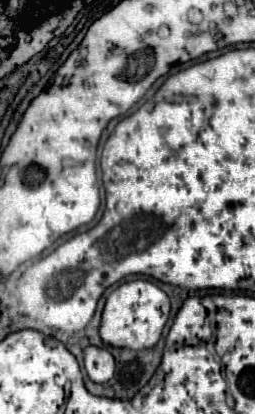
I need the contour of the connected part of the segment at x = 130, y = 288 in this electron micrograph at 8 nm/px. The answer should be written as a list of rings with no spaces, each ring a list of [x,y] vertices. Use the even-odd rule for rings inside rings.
[[[147,279],[125,282],[115,288],[105,302],[99,328],[101,339],[106,346],[115,348],[153,348],[163,332],[163,326],[167,324],[169,310],[169,298],[157,283]]]

